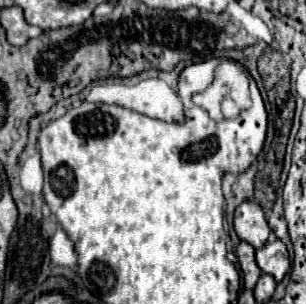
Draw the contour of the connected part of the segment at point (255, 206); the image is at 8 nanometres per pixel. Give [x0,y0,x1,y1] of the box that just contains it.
[234,200,270,248]

